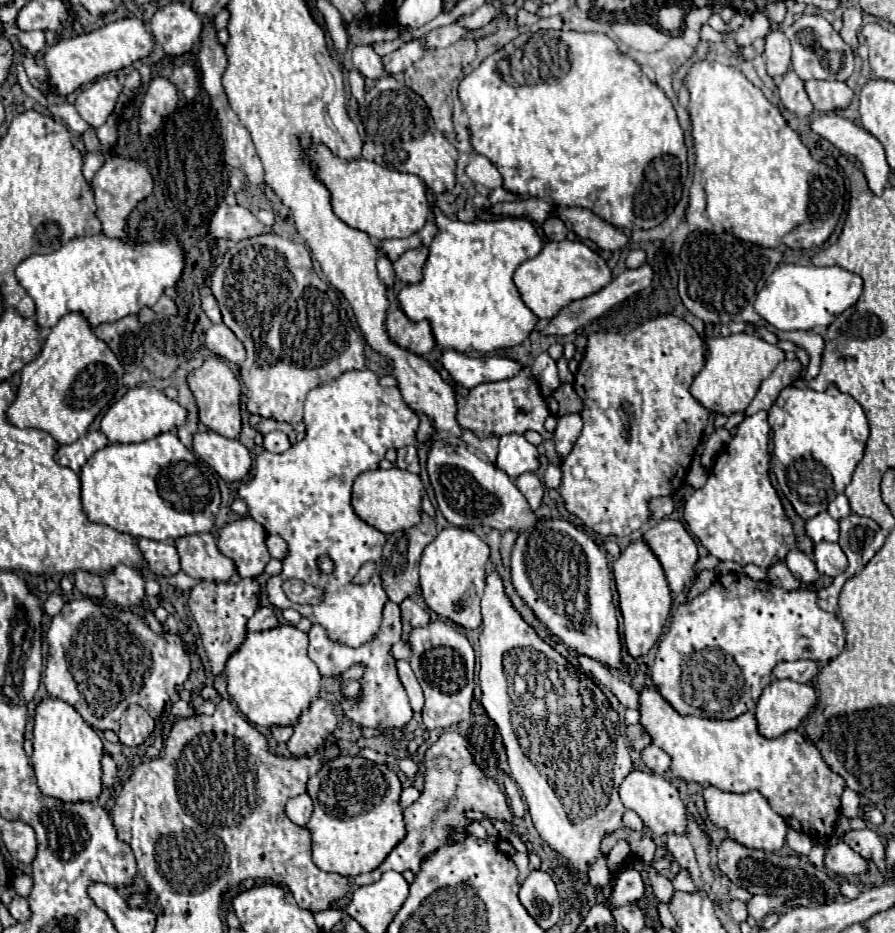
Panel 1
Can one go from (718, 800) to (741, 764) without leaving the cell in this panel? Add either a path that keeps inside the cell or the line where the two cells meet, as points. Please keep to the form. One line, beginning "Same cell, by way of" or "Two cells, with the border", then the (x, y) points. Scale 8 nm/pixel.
Two cells, with the border (703, 787), (713, 785), (722, 791), (737, 794), (748, 793), (748, 791), (753, 790), (759, 791), (766, 798), (770, 807), (786, 820), (789, 828)

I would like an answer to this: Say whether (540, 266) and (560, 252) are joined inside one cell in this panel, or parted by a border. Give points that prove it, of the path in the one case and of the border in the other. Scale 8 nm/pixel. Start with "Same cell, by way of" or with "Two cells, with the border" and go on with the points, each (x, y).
Same cell, by way of (560, 267)

